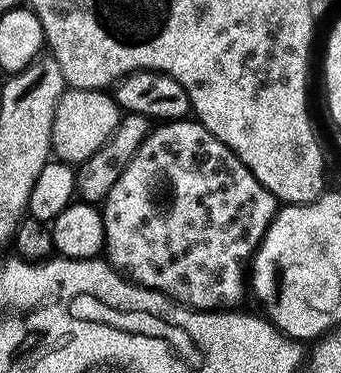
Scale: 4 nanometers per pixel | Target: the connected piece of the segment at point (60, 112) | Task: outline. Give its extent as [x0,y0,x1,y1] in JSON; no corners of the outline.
[51,89,121,164]

